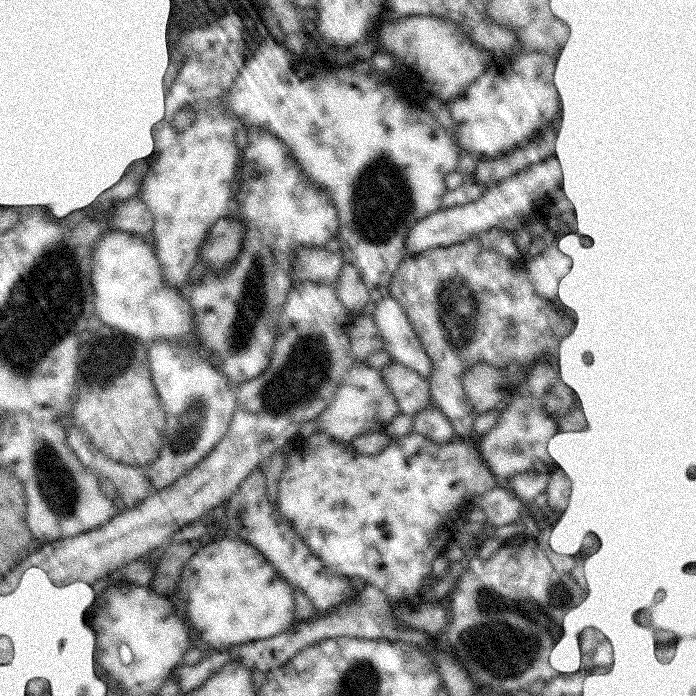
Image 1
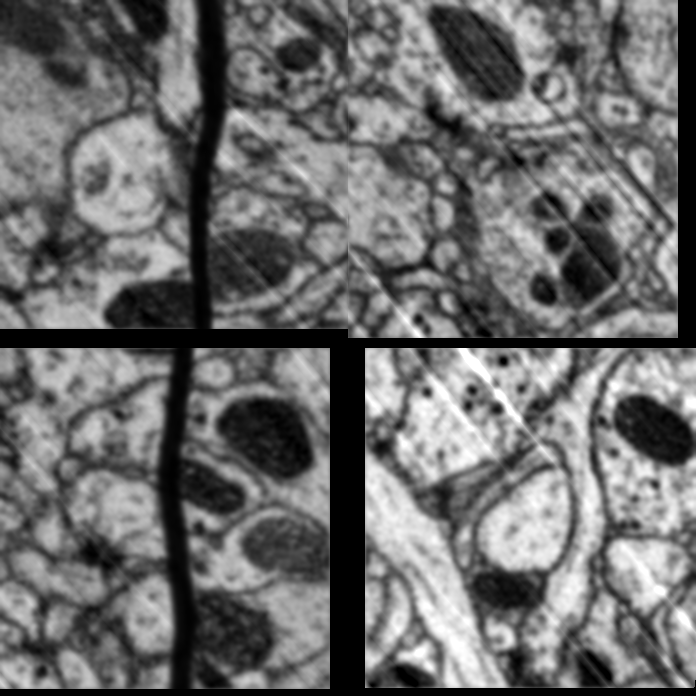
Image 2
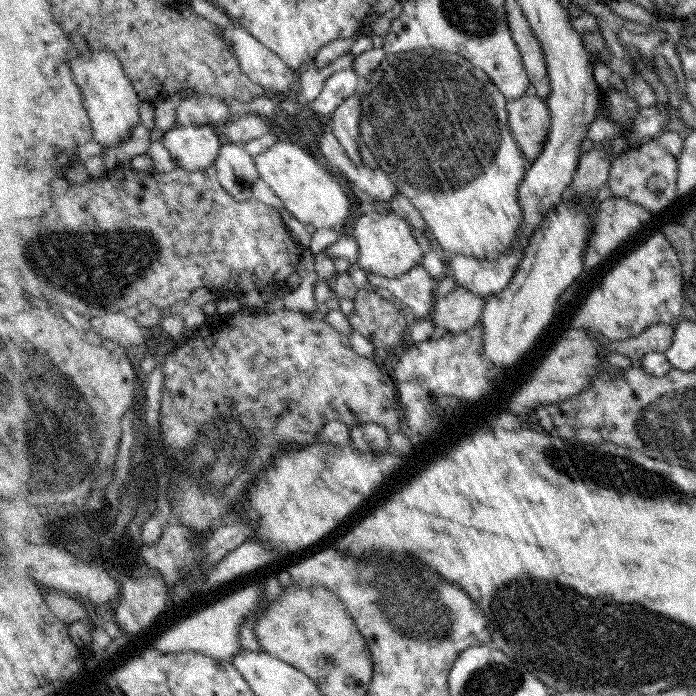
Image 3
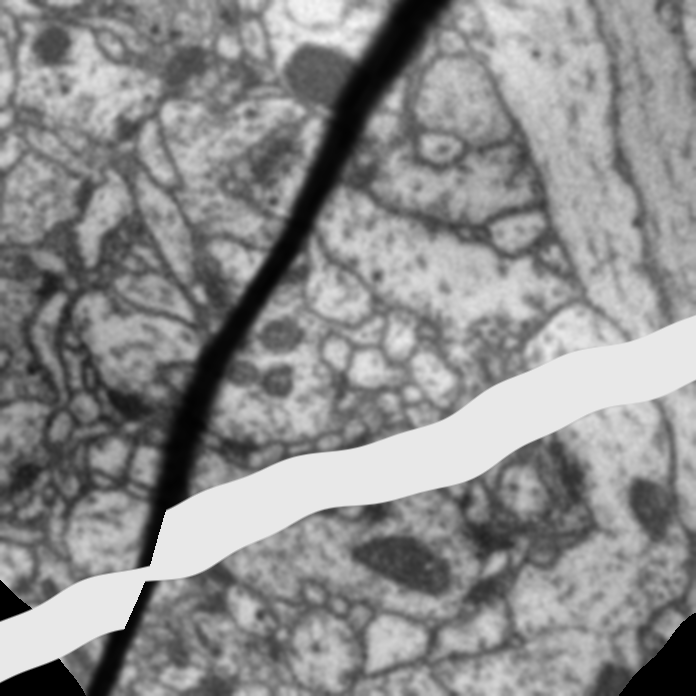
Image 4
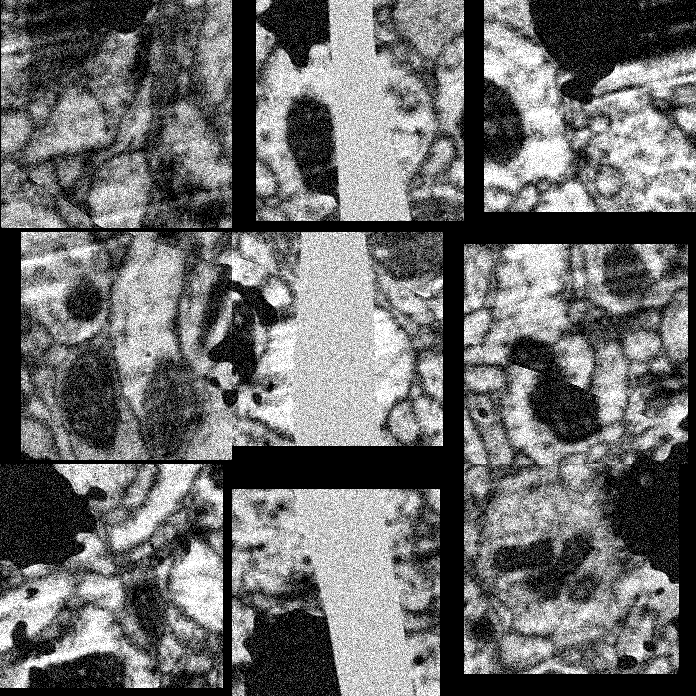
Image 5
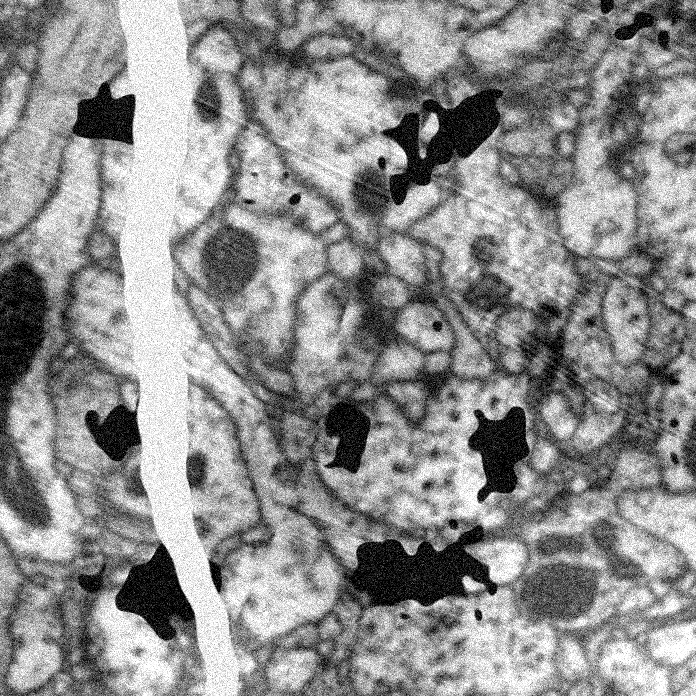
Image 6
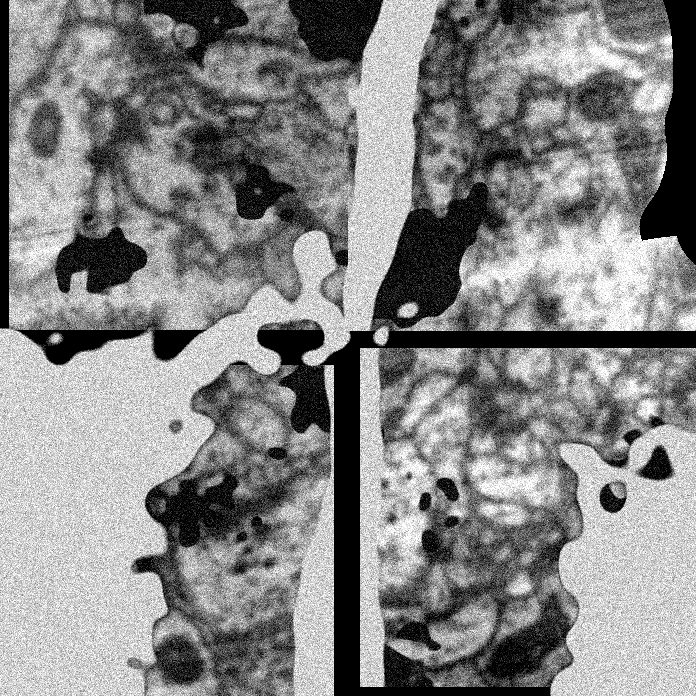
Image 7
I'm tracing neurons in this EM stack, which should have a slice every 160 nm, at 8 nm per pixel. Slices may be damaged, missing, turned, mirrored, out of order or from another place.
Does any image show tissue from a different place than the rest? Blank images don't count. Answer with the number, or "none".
3

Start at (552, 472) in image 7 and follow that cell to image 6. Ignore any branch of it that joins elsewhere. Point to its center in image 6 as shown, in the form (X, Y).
(557, 413)

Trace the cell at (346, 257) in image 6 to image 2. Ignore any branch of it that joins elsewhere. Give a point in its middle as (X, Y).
(217, 373)

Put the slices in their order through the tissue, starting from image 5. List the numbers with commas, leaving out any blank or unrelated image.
5, 2, 1, 6, 7, 4

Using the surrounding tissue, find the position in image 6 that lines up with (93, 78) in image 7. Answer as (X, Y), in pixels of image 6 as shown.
(265, 24)

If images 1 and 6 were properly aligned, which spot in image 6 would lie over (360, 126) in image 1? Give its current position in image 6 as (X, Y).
(348, 119)

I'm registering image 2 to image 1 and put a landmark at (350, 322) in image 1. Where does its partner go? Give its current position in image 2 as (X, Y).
(227, 379)

